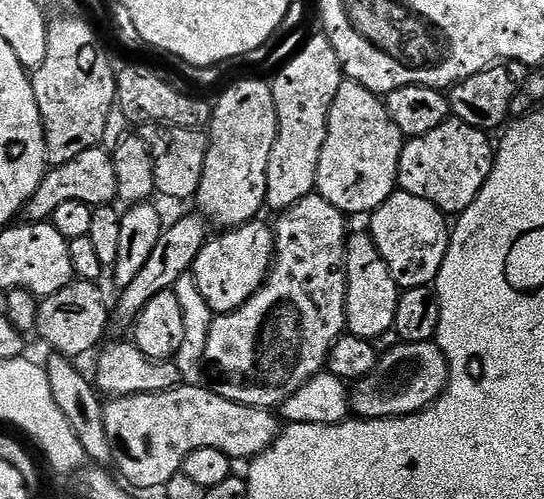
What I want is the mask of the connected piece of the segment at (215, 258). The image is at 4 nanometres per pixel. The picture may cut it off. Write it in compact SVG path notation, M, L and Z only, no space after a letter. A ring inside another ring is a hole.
M263 220L246 222L244 226L224 229L219 235L208 237L207 243L201 248L193 267L197 280L197 288L201 288L201 296L205 296L205 304L209 304L212 315L231 314L241 308L261 288L267 279L273 261L275 248L275 232L270 225L266 226Z

